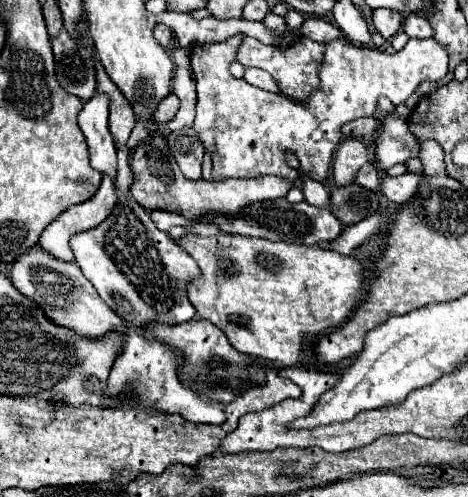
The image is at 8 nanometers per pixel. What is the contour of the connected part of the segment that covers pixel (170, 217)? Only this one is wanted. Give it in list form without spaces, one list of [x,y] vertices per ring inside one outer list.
[[[152,211],[150,217],[152,217],[152,221],[156,223],[156,227],[158,227],[160,231],[164,231],[164,233],[166,233],[172,225],[190,225],[190,223],[192,223],[192,221],[188,221],[188,219],[180,217],[180,215],[166,213],[166,211]]]

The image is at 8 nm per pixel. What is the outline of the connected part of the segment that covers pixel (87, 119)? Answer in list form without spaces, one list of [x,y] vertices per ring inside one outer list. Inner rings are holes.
[[[96,93],[84,103],[78,113],[78,125],[86,135],[90,149],[90,163],[96,171],[114,175],[116,173],[116,147],[108,129],[108,107],[110,99],[104,93]]]

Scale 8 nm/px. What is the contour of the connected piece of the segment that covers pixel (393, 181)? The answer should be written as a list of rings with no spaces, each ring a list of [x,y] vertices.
[[[404,173],[400,177],[384,177],[382,191],[392,203],[406,203],[412,199],[420,187],[420,181],[424,179],[424,173]]]

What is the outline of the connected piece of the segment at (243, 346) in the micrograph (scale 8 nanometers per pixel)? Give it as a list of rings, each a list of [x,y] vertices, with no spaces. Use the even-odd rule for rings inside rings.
[[[214,235],[214,237],[180,237],[180,245],[194,257],[202,269],[202,277],[188,285],[188,297],[198,311],[200,319],[212,321],[224,331],[230,345],[246,355],[272,361],[274,365],[298,365],[302,343],[310,337],[320,337],[332,329],[342,327],[352,315],[354,307],[364,299],[368,277],[362,263],[352,255],[338,255],[332,249],[304,247],[294,243],[274,243],[268,239],[240,237],[240,235]]]

